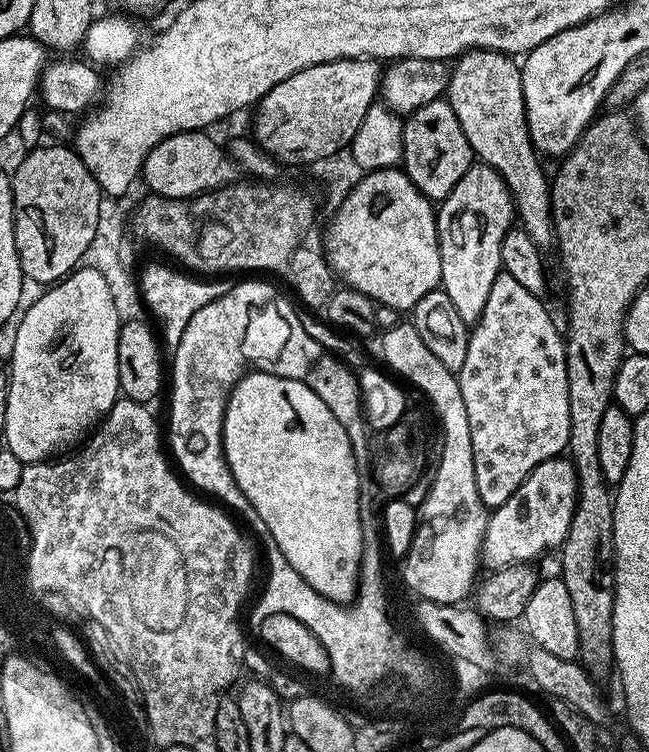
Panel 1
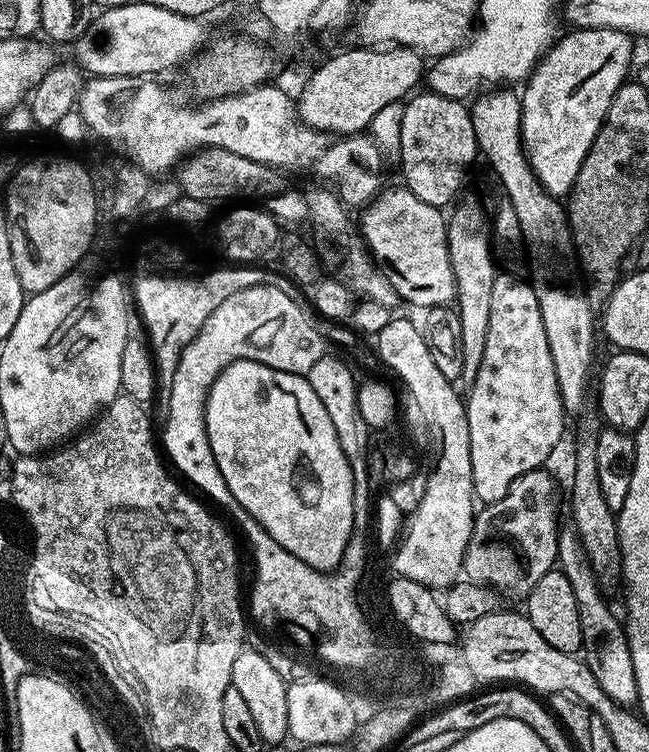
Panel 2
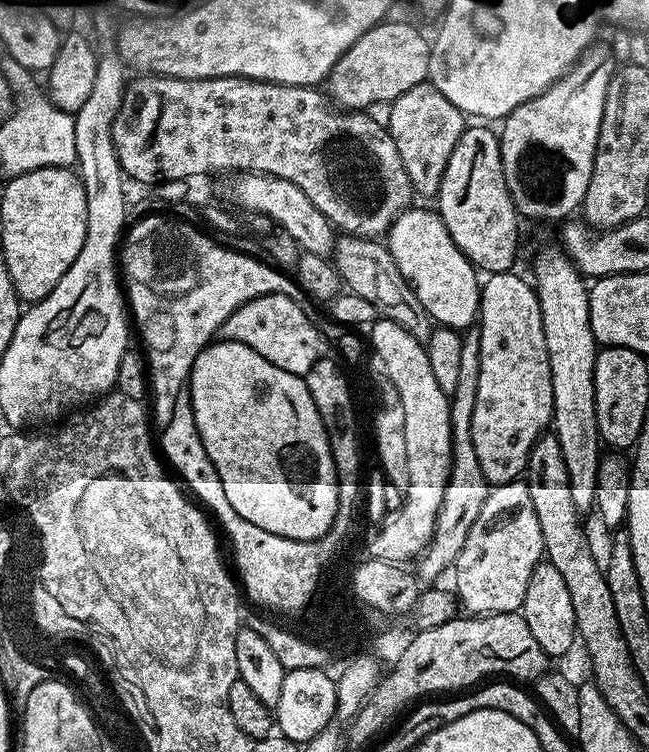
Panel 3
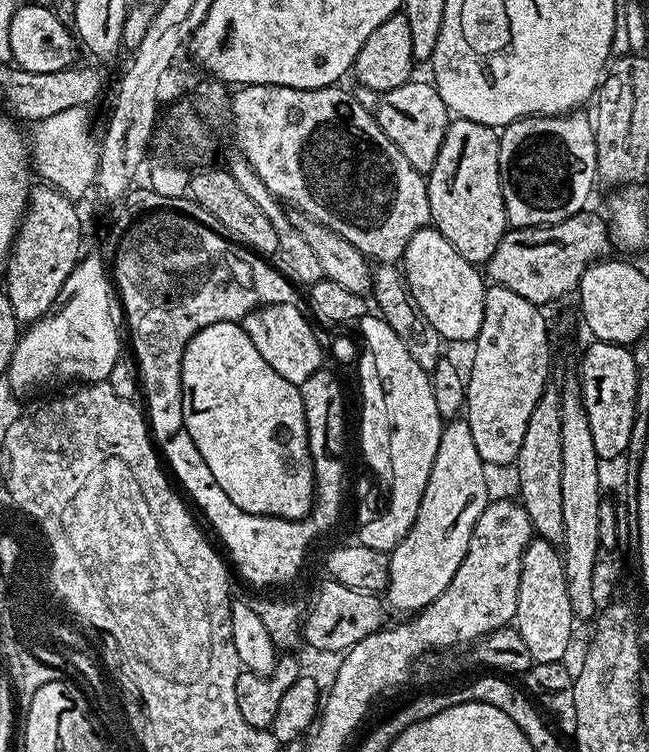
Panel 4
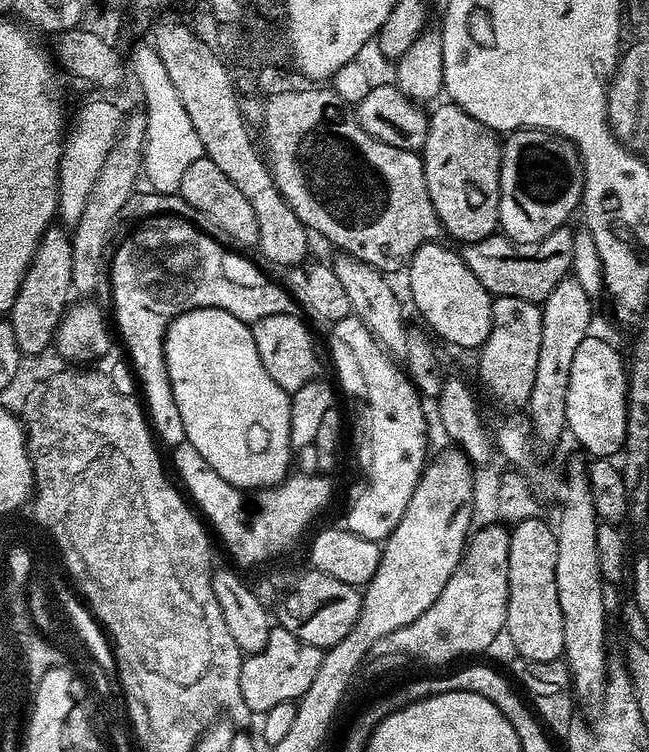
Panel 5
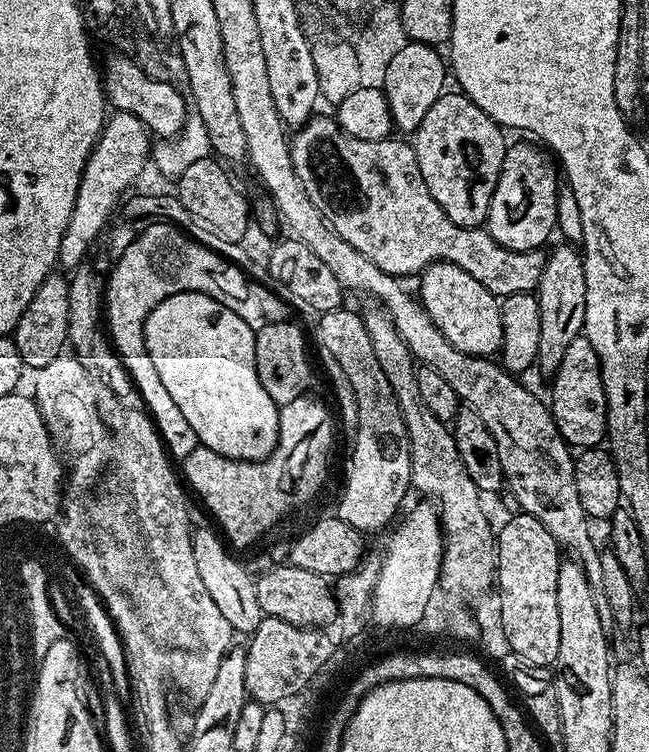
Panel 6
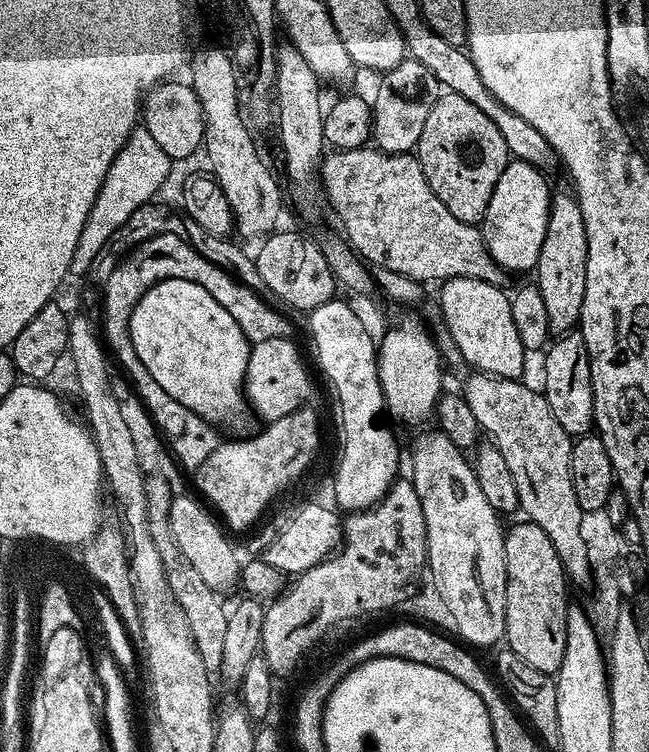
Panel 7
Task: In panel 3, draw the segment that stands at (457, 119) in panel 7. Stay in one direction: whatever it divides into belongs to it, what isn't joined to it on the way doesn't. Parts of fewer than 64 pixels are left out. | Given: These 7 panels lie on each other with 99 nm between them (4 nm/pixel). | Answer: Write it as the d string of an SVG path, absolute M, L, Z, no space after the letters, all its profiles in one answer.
M472 126L465 127L464 133L458 138L458 146L454 146L454 154L450 154L450 162L446 162L446 174L442 174L442 182L440 183L440 191L434 197L435 207L440 213L442 222L446 226L446 230L453 238L455 245L458 246L463 254L471 263L473 267L478 269L481 273L491 274L493 272L510 272L517 266L516 264L516 251L520 248L520 223L521 217L516 211L514 202L510 198L510 190L506 186L506 178L502 170L502 158L500 157L500 138L495 131L491 132L491 127L480 126L484 128L472 128Z

